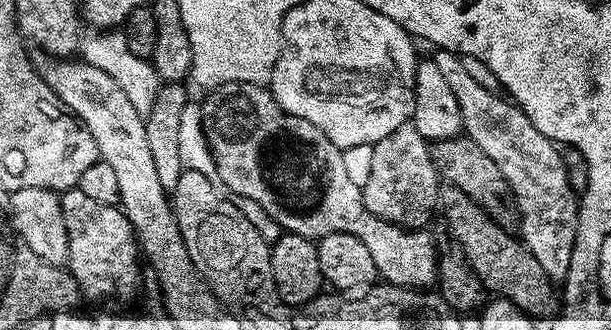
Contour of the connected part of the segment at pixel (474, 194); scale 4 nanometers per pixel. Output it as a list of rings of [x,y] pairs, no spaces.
[[[462,134],[449,141],[432,143],[431,159],[440,179],[448,186],[460,188],[499,227],[510,231],[518,227],[519,210],[508,182],[501,175],[497,164],[473,139]]]

